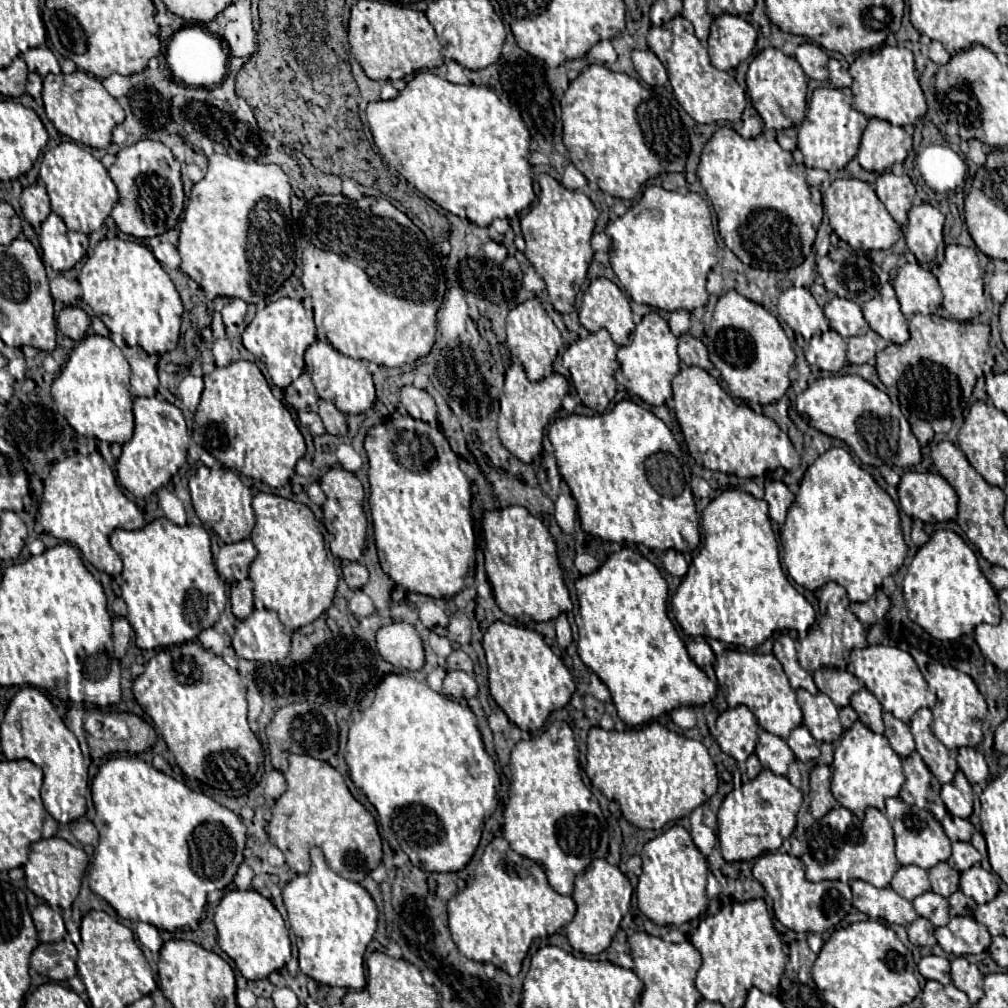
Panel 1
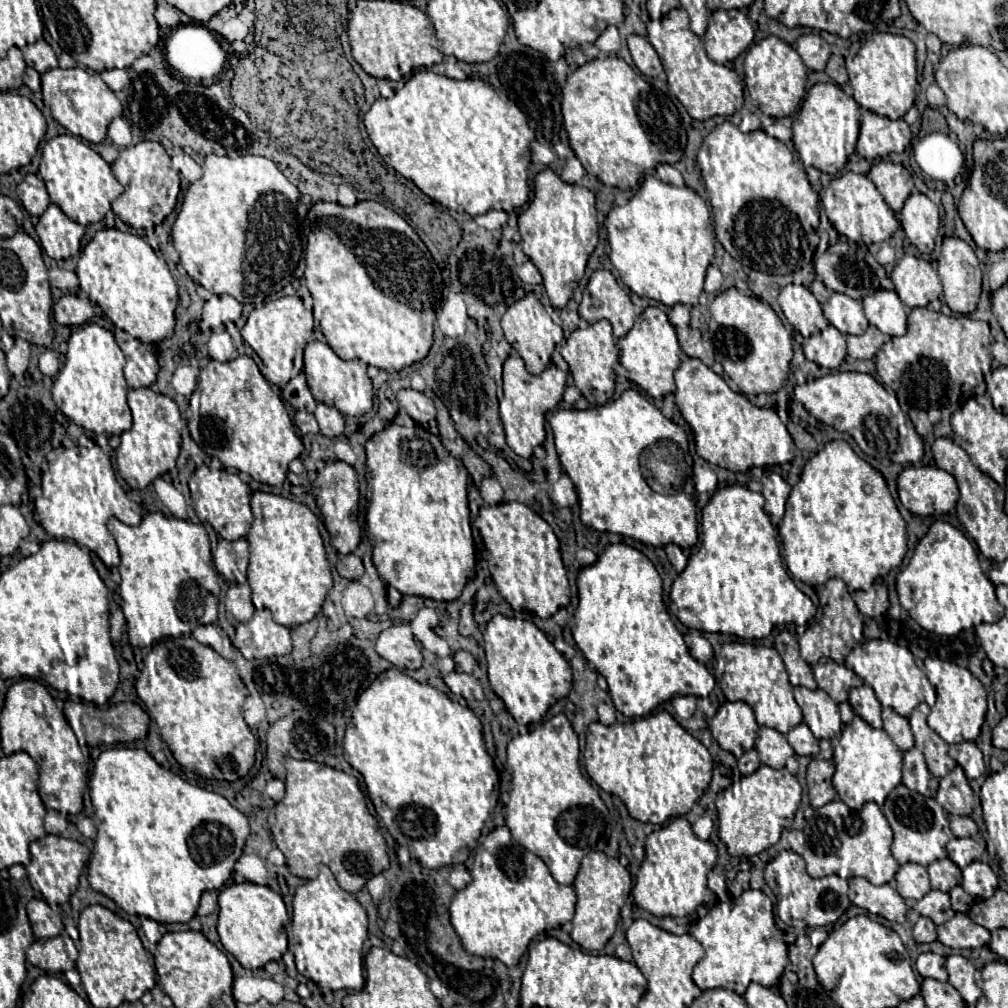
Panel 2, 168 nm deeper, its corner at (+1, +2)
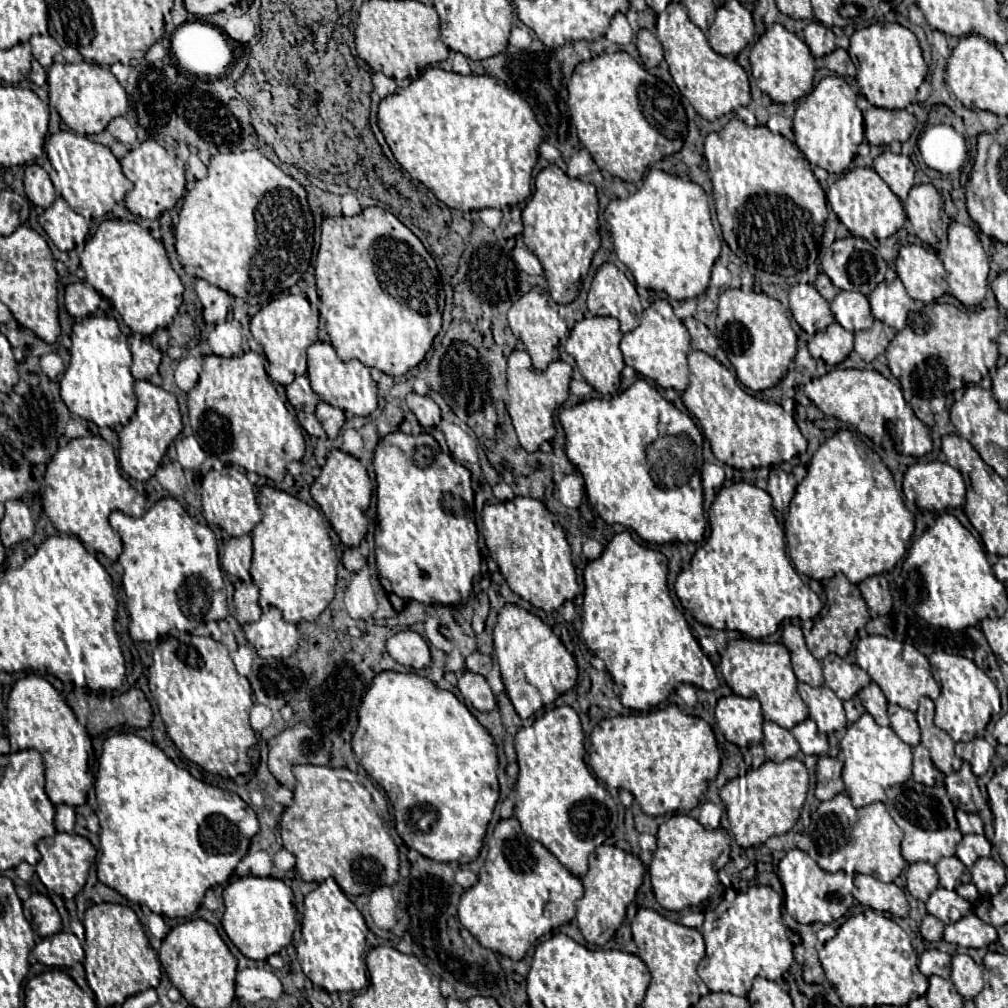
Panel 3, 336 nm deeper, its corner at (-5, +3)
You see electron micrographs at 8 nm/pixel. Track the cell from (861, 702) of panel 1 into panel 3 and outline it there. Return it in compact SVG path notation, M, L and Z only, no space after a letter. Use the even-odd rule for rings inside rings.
M872 681L870 685L866 685L862 691L858 691L858 699L862 701L862 705L866 707L866 711L874 717L874 721L878 725L890 725L888 721L888 701L884 697L884 693L880 691L880 687Z

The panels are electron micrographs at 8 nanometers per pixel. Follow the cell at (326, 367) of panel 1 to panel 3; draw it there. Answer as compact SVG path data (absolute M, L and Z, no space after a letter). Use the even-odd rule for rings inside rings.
M318 341L308 347L308 377L318 399L330 403L332 407L338 407L352 415L370 415L378 407L378 387L370 377L370 369L358 359L344 363L342 359L338 359L330 343Z

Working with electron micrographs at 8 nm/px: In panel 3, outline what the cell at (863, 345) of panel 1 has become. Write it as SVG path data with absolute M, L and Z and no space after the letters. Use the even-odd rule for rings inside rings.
M874 321L872 329L868 329L868 331L856 331L854 333L854 351L866 363L870 363L880 353L884 353L884 349L894 339L894 335L896 335L896 331L892 327L884 325L882 321Z

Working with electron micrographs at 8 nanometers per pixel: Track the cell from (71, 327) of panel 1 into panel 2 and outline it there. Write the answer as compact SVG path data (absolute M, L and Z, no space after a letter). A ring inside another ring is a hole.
M76 294L62 296L54 304L54 318L58 324L64 324L64 326L82 326L92 316L94 316L92 302L82 296L76 296Z

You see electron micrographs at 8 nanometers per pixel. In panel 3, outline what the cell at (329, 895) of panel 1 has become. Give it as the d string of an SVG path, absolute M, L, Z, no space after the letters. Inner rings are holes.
M328 877L314 891L304 897L301 920L302 937L296 951L304 975L328 993L334 991L362 991L368 985L366 977L366 921L358 907L344 895L338 883Z

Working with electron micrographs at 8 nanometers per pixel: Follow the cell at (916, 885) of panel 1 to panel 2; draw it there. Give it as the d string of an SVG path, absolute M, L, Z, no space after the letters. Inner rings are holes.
M904 864L896 872L896 888L904 900L920 900L924 894L930 892L928 872L920 864Z

